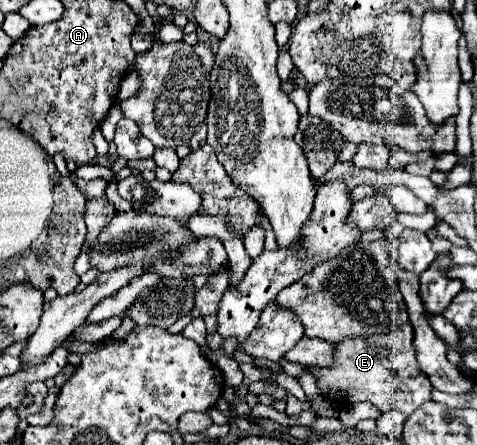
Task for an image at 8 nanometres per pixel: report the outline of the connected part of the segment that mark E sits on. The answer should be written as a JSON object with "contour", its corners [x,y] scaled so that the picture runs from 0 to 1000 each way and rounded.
{"contour":[[[857,728],[799,755],[774,760],[732,760],[715,773],[702,773],[702,827],[652,822],[652,836],[665,849],[665,863],[690,899],[702,903],[778,903],[799,926],[816,926],[820,917],[841,921],[845,930],[862,930],[891,899],[904,899],[904,863],[899,849],[878,831],[874,804],[866,787],[866,742]]]}

